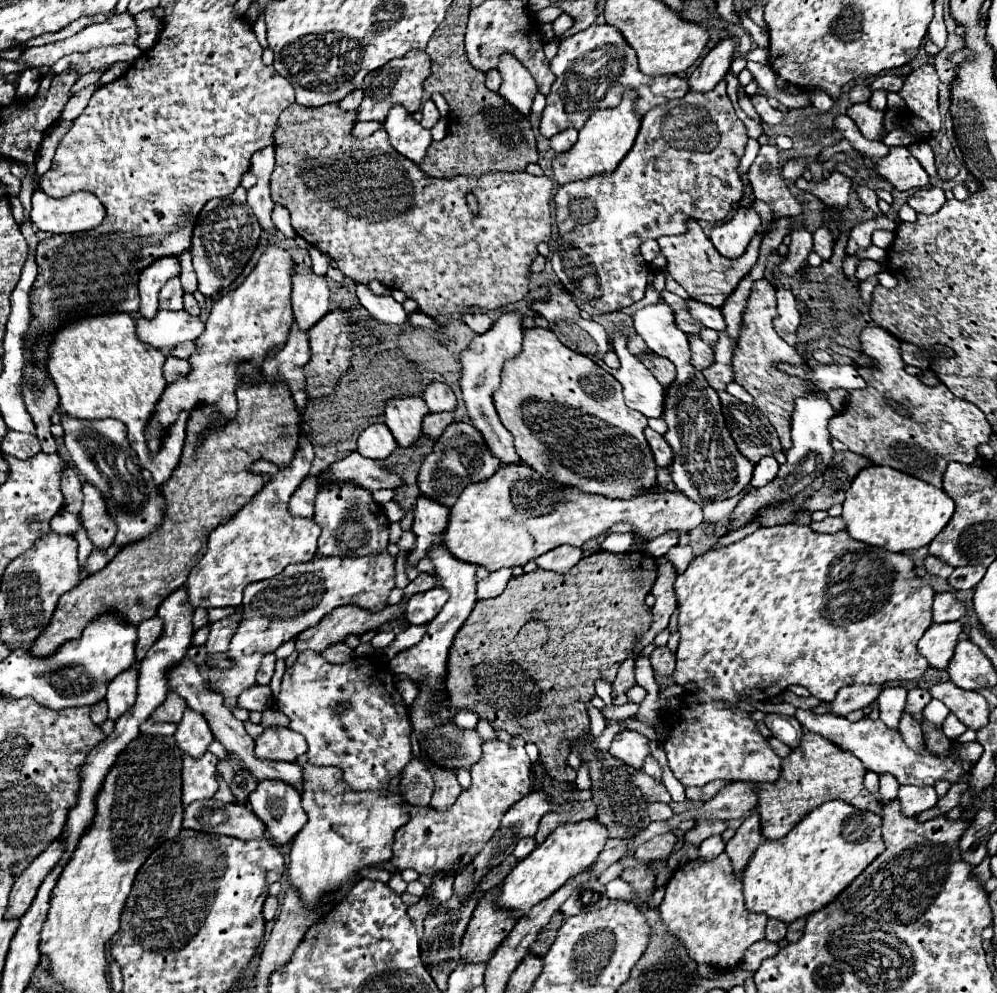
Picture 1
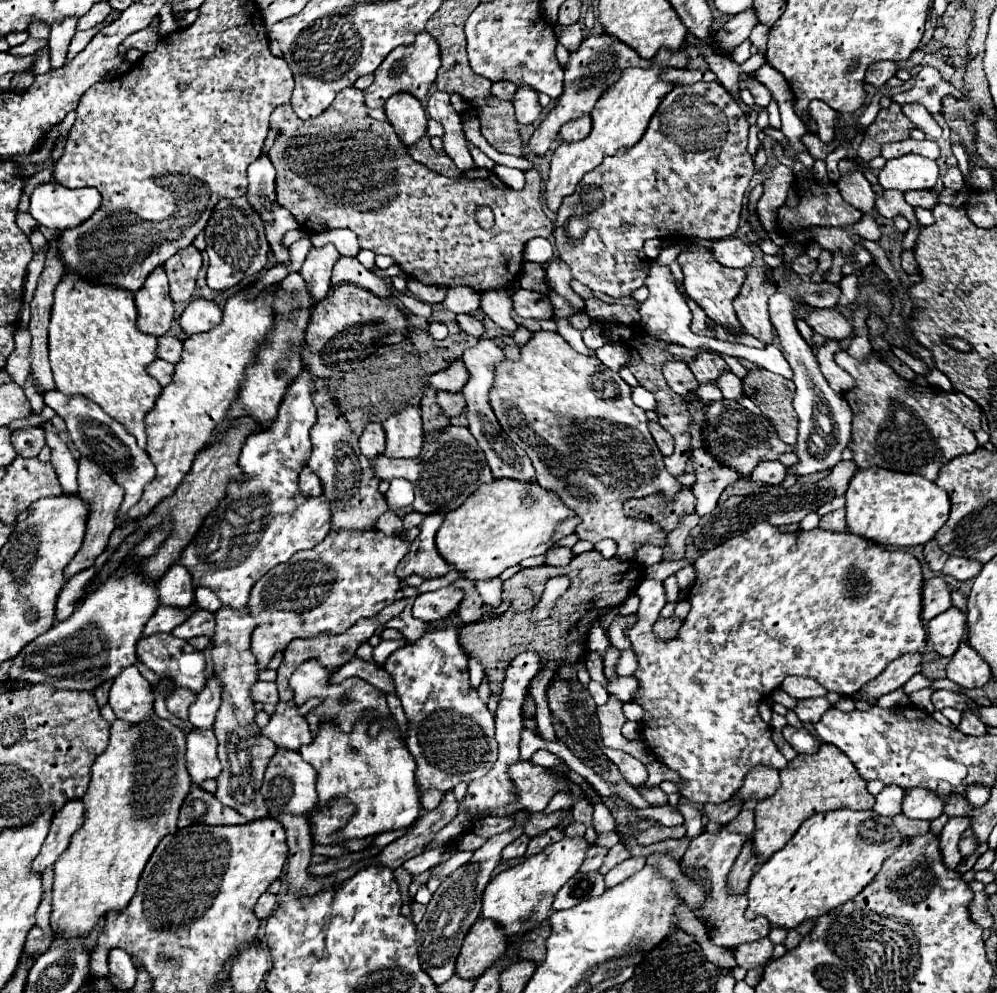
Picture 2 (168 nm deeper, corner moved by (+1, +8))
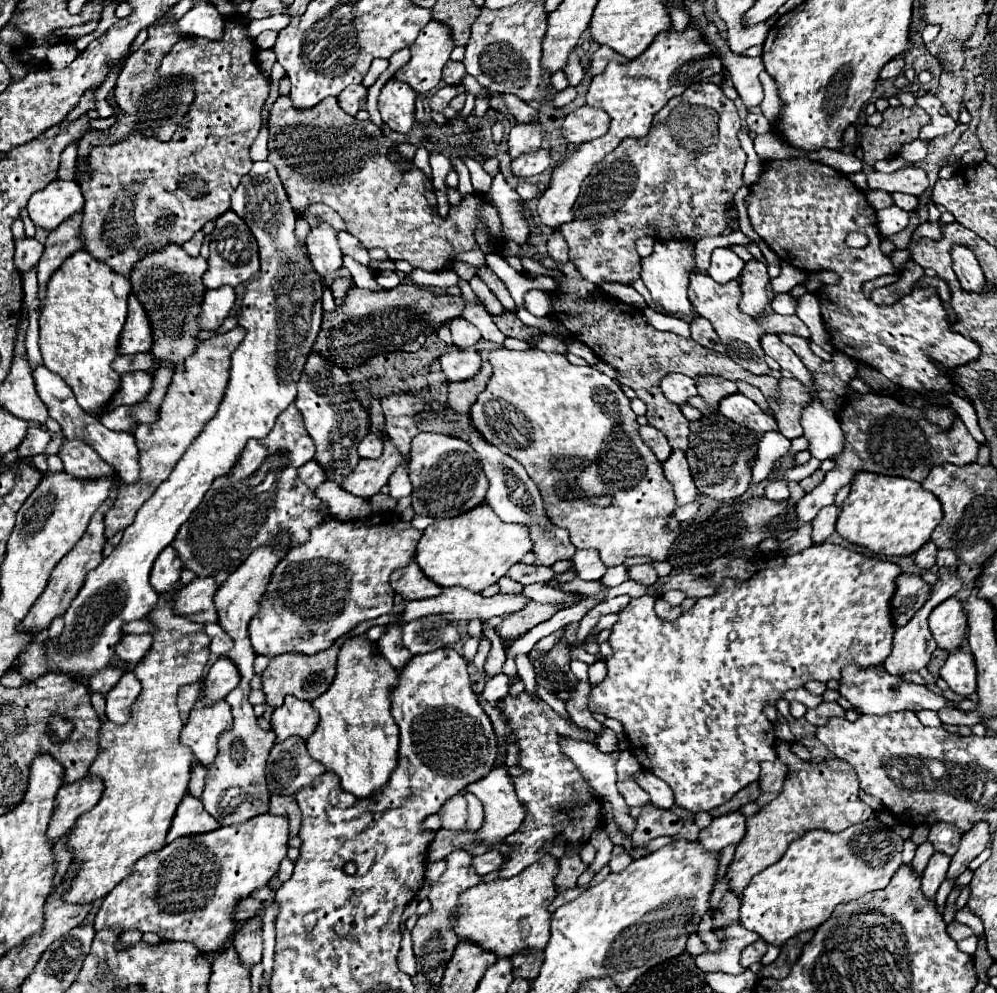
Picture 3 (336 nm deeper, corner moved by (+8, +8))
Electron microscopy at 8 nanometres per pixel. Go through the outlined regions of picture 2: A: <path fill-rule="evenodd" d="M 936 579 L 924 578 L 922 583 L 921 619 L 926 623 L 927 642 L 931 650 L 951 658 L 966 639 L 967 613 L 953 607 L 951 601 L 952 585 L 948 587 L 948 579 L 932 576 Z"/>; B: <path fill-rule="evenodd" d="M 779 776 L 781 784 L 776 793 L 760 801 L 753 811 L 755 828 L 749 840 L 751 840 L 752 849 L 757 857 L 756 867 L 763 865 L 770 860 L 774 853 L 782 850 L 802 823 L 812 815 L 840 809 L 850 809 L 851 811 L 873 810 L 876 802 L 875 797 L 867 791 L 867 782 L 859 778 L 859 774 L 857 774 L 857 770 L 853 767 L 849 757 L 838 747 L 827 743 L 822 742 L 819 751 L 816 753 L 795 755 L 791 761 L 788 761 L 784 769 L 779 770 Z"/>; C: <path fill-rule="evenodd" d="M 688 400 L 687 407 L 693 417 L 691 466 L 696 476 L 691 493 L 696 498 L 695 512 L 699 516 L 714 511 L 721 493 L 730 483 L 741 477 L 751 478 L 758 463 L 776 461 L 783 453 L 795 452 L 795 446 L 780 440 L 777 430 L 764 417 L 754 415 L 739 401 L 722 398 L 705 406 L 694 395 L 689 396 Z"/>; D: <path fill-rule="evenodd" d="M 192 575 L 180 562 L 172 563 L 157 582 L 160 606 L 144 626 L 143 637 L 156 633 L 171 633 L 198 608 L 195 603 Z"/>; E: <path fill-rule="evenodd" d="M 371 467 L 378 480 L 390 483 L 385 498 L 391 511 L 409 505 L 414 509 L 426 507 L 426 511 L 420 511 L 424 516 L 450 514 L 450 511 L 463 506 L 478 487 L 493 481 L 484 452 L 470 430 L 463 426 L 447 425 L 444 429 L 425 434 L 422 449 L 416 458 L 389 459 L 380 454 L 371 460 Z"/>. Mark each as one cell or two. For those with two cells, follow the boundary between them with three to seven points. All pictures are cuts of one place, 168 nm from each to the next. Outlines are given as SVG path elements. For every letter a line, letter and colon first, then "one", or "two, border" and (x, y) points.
A: two, border (952, 607), (950, 606), (940, 612), (926, 623)
B: one
C: two, border (707, 406), (700, 428), (704, 449), (721, 465), (732, 469), (740, 477)
D: two, border (194, 602), (185, 607), (160, 604)
E: two, border (389, 482), (393, 478), (405, 478), (411, 484), (414, 491), (413, 505)

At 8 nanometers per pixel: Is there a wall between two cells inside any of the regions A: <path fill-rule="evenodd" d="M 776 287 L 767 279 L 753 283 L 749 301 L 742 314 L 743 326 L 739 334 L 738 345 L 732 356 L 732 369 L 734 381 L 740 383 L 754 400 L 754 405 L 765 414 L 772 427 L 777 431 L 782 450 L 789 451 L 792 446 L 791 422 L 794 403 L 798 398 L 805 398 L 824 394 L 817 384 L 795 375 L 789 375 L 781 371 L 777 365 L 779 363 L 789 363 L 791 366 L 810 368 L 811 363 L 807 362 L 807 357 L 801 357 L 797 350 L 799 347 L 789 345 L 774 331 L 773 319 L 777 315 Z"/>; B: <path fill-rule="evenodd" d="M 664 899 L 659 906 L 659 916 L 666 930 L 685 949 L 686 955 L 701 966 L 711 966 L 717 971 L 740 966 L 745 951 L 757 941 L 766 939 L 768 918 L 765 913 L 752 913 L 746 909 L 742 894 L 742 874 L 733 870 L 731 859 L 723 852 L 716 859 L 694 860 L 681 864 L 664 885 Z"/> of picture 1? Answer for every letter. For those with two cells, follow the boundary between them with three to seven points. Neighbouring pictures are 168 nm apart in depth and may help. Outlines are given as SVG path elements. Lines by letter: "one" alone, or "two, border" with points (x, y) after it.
A: one
B: one

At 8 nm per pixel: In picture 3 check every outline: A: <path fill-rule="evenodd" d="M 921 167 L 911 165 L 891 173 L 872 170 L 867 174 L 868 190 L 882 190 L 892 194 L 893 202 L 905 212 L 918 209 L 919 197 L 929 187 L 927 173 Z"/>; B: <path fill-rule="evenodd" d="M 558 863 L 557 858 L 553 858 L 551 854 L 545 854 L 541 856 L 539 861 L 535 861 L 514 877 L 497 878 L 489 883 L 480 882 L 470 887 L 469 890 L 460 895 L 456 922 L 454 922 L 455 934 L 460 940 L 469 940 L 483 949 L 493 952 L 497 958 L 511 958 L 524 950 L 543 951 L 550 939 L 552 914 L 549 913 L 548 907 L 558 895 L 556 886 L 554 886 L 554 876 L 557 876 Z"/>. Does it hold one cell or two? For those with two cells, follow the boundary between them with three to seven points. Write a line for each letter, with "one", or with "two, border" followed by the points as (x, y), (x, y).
A: two, border (891, 193), (896, 191), (907, 192), (914, 194), (918, 198)
B: one

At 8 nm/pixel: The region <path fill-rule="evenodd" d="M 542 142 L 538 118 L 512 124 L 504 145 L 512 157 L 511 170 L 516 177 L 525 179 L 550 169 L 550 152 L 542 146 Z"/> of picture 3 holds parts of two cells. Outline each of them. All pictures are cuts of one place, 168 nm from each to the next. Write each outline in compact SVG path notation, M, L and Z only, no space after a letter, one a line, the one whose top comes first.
M538 118L528 122L515 122L508 134L507 143L512 159L536 151L542 146L542 127Z
M541 146L536 151L529 151L528 154L519 155L516 159L512 159L511 170L516 177L525 179L549 170L550 163L549 150Z

